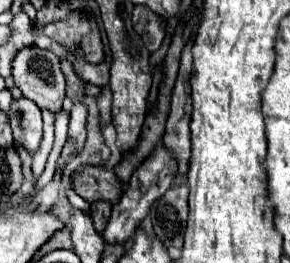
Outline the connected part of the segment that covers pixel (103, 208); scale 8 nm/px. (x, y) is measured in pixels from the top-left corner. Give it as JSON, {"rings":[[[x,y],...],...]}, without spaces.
{"rings":[[[94,201],[94,203],[92,203],[90,215],[92,215],[92,219],[94,219],[94,227],[96,227],[98,233],[104,231],[104,225],[106,225],[106,221],[108,221],[110,209],[112,209],[112,205],[110,205],[108,201]]]}

